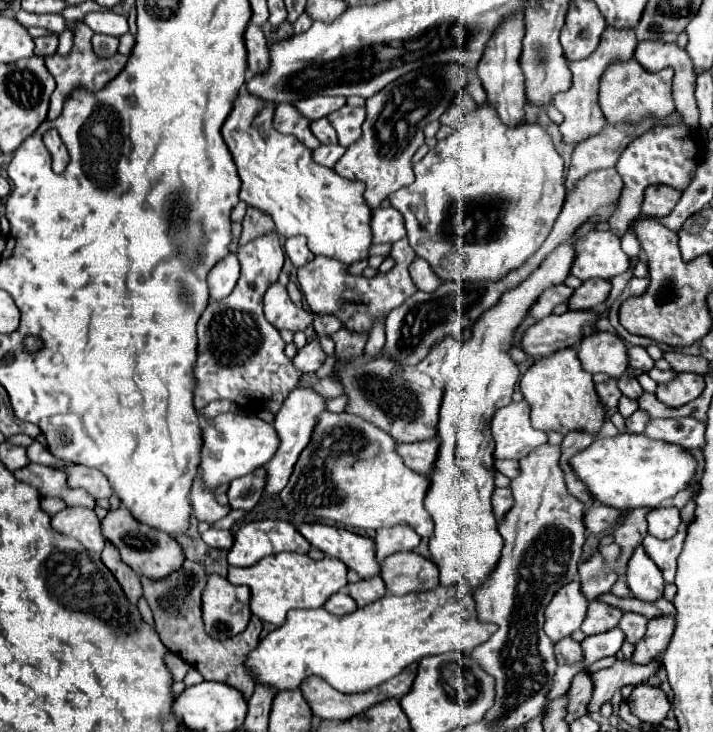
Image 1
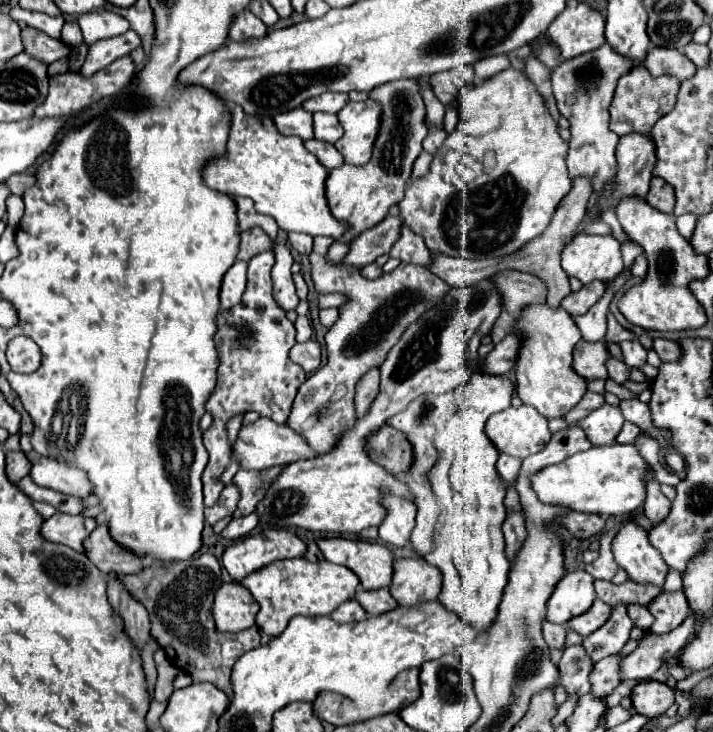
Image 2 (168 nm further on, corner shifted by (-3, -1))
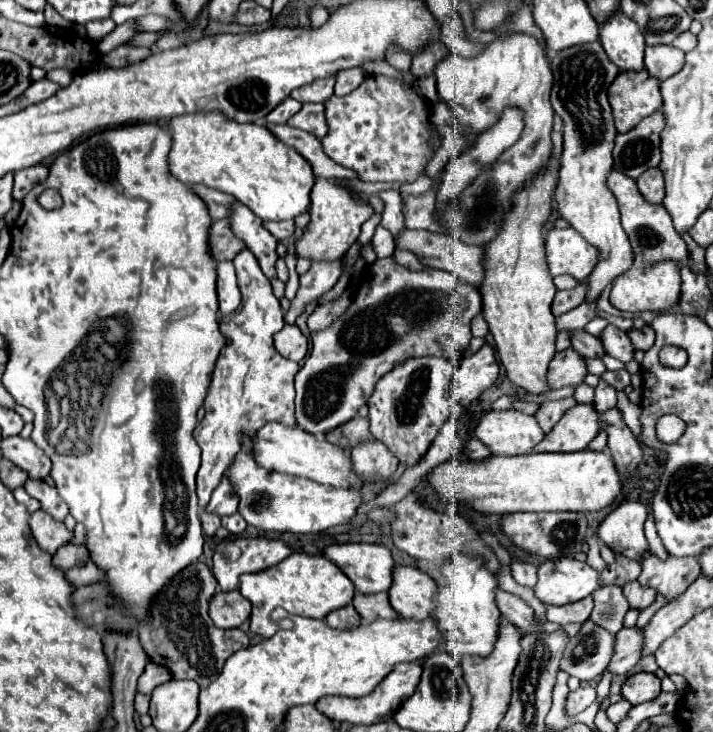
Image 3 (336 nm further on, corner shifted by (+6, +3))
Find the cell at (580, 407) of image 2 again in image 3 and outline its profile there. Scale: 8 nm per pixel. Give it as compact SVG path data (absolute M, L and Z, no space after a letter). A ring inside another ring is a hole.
M571 396L571 398L563 398L563 400L543 402L541 408L539 408L539 412L535 414L535 418L539 420L539 426L541 426L545 432L549 432L549 430L561 420L561 416L563 416L569 408L573 408L573 406L577 406L577 400L575 400L573 396Z

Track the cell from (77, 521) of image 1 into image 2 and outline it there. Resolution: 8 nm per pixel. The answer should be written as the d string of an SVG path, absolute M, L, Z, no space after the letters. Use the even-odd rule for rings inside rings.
M54 514L48 520L42 522L40 534L54 544L64 544L72 550L82 552L82 542L90 536L90 532L96 528L94 518L84 518L80 514Z

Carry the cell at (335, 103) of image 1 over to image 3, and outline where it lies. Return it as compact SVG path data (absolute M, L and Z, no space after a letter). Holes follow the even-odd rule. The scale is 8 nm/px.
M317 80L313 84L307 84L305 88L297 88L297 92L291 92L291 98L299 102L327 102L333 96L335 80Z

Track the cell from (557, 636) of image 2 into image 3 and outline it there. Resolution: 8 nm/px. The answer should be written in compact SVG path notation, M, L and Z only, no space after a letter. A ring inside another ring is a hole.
M497 588L497 604L499 604L501 614L503 614L509 622L513 622L513 624L519 626L521 630L525 630L525 634L533 632L533 626L529 626L529 624L535 622L535 620L533 620L533 610L531 610L521 598L517 598L517 596L513 596L513 594L503 592L503 590Z

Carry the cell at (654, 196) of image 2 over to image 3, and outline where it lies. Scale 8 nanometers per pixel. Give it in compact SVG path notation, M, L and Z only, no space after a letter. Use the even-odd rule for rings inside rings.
M649 168L637 178L637 188L649 204L661 204L665 198L665 184L659 168Z

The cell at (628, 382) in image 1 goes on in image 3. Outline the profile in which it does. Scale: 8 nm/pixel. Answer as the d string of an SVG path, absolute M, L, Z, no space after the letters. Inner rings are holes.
M579 330L573 334L571 338L571 346L575 348L575 352L579 352L583 358L603 358L605 356L605 348L601 344L599 338L591 336L585 330Z

